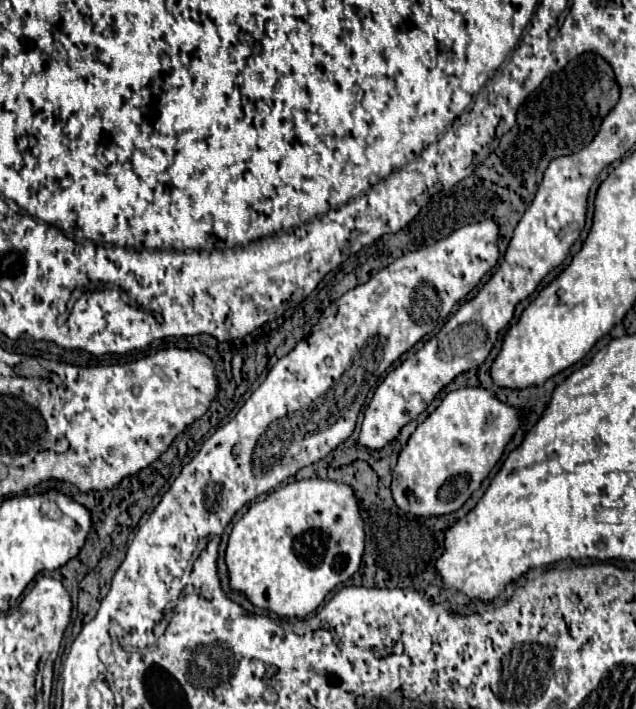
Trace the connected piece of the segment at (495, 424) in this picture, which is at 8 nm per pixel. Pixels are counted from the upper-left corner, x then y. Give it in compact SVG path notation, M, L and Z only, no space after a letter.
M464 387L450 391L442 403L426 417L424 423L416 427L410 435L408 443L402 447L398 455L398 463L392 471L392 499L398 509L404 513L412 513L416 517L438 517L446 513L458 511L468 497L480 487L490 469L496 465L500 455L504 453L506 443L516 433L520 425L520 411L500 403L492 393L482 387Z

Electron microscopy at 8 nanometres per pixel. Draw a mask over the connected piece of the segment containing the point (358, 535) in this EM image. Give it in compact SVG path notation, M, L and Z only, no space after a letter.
M304 479L288 483L270 493L264 501L250 505L230 533L224 561L228 567L230 589L244 593L254 607L268 609L280 617L304 619L316 611L316 607L336 585L356 573L362 553L364 523L352 487L338 485L328 479Z

